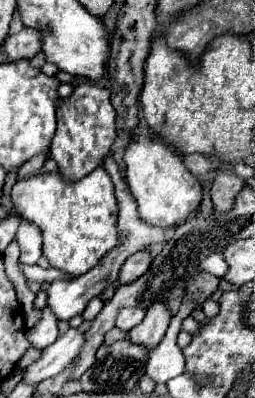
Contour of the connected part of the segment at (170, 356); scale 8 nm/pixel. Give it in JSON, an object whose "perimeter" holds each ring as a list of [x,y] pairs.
{"perimeter":[[[196,292],[190,298],[182,300],[182,306],[178,310],[178,314],[170,320],[168,332],[164,336],[164,340],[160,342],[160,346],[156,350],[150,352],[148,362],[146,362],[146,374],[154,380],[154,382],[168,382],[170,378],[178,376],[184,372],[184,356],[180,354],[180,348],[176,346],[176,336],[180,332],[180,324],[186,316],[190,316],[192,308],[194,308],[194,298],[200,296],[200,292]]]}

